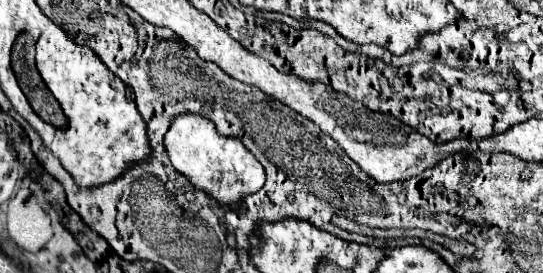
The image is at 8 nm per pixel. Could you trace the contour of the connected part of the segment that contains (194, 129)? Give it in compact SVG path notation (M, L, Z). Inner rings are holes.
M180 114L164 138L172 166L182 172L198 190L204 190L220 204L240 204L246 196L258 192L266 182L264 166L238 138L216 132L214 124L204 116Z

